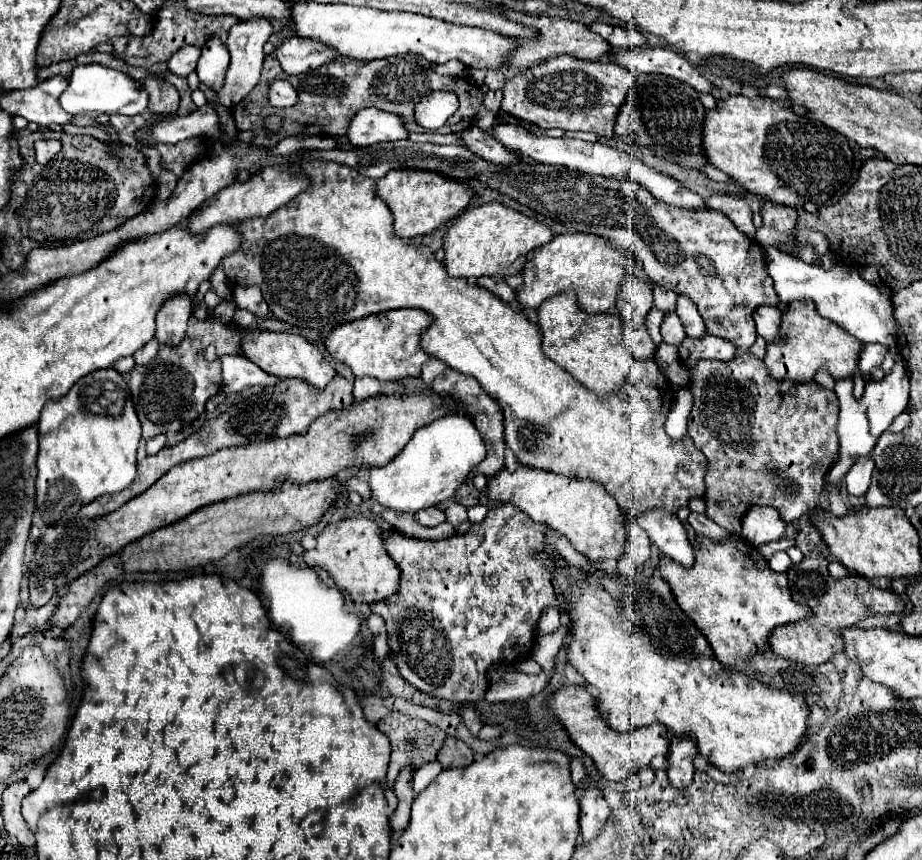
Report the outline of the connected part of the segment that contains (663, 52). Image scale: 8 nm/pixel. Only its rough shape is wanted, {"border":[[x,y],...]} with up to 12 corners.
{"border":[[620,49],[606,57],[632,73],[662,73],[710,93],[714,85],[672,49]]}

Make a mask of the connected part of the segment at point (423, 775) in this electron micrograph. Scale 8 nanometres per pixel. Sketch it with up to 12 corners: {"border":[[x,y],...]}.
{"border":[[438,761],[422,765],[414,775],[414,791],[424,791],[440,771]]}

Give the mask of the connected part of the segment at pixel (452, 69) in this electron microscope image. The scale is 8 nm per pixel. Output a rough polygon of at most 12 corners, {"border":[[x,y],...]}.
{"border":[[460,61],[438,65],[440,75],[464,75],[466,65]]}

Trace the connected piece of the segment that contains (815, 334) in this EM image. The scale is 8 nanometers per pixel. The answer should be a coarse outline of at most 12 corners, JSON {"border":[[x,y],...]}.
{"border":[[784,311],[764,365],[778,381],[856,373],[860,343],[816,313]]}

